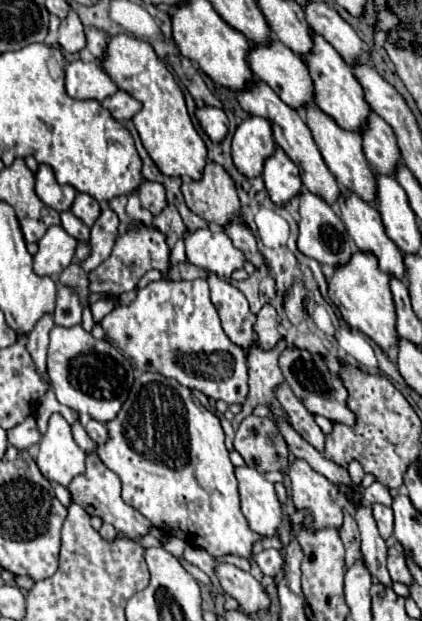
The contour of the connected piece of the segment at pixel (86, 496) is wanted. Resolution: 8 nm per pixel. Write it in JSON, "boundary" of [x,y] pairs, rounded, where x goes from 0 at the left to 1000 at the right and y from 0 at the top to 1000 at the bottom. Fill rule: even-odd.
{"boundary":[[[209,728],[204,731],[204,760],[180,767],[161,779],[161,792],[166,792],[171,808],[190,812],[213,831],[232,831],[232,834],[242,834],[242,841],[265,844],[280,857],[294,860],[299,870],[332,873],[355,857],[355,850],[360,850],[351,834],[341,834],[327,821],[318,821],[313,815],[303,815],[289,805],[289,799],[284,799],[284,770],[242,747],[242,741],[232,738],[227,728]]]}

